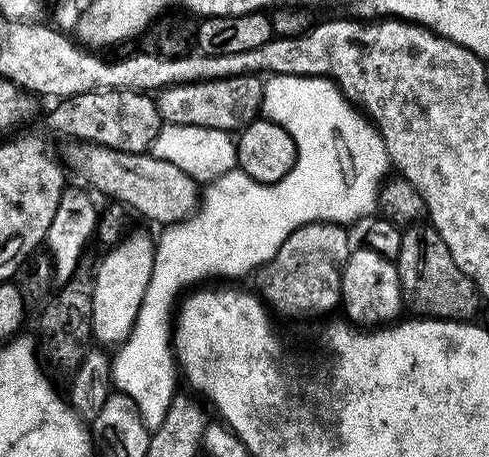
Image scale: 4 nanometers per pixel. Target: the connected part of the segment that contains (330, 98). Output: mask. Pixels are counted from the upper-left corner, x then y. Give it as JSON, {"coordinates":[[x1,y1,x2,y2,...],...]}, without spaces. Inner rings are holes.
{"coordinates":[[271,74,262,85,262,109,261,114,268,117,274,123,279,123,286,132,294,138,294,144,298,150,296,161,292,165,292,169,288,172,279,183,260,183,244,174,240,169,235,169,226,174,221,175,216,180,209,182,202,191,199,205,193,214,178,223,172,223,161,228,162,236,157,236,155,251,155,263,152,265,151,280,148,281,148,287,144,290,143,300,140,302,139,312,136,313,134,327,128,333,127,337,111,358,111,384,117,391,122,391,126,396,132,397,137,406,138,411,142,415,146,426,153,429,163,423,164,417,170,408,171,401,176,393,174,388,174,371,176,375,176,360,172,354,172,312,175,310,176,304,179,302,180,296,183,294,182,287,185,289,193,288,195,285,205,284,207,281,238,281,241,275,257,272,258,268,263,267,268,261,272,261,272,257,276,257,276,249,280,249,280,245,284,245,284,241,288,241,290,234,297,229,309,223,341,223,343,225,351,225,357,219,362,219,365,215,373,216,378,211,378,193,382,189,382,184,388,178,388,172,391,170,391,161,388,155,388,149,382,140,381,133,376,129,375,125,353,102,346,98,345,93,332,78,302,78,296,75,275,75]]}

